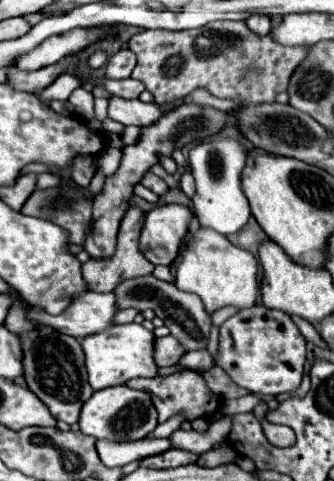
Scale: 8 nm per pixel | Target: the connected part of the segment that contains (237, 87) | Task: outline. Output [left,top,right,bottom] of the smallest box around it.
[129,21,311,107]

